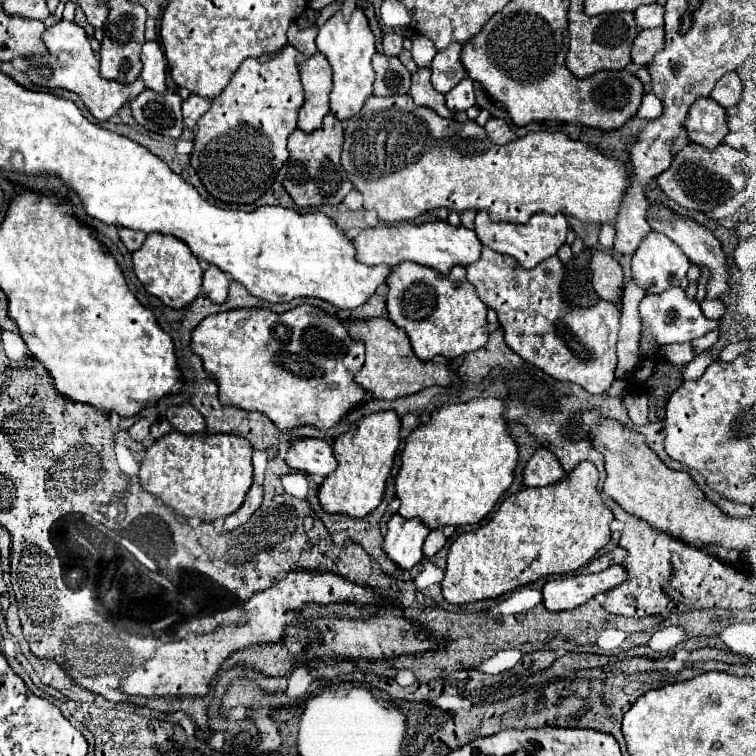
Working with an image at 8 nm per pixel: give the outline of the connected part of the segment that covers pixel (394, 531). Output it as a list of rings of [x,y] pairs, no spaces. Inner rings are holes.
[[[394,514],[388,522],[388,532],[382,542],[382,550],[388,558],[402,570],[416,566],[422,554],[422,542],[430,530],[418,520],[406,520],[400,514]]]

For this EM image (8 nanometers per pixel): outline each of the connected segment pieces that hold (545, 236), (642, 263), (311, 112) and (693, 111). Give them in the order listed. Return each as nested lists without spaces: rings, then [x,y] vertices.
[[[482,210],[476,214],[476,228],[474,232],[478,234],[480,242],[490,246],[492,250],[512,256],[522,268],[534,268],[542,260],[550,258],[556,254],[556,250],[566,242],[566,232],[568,232],[568,222],[566,216],[550,216],[546,212],[534,214],[526,224],[512,224],[512,222],[492,222],[490,216]]]
[[[654,230],[640,242],[638,250],[632,256],[632,276],[638,282],[638,286],[646,290],[646,294],[660,294],[672,284],[678,286],[680,280],[686,276],[688,268],[690,260],[686,258],[686,254],[682,254],[682,250],[678,250],[678,246],[674,246],[674,242],[666,238],[666,234]]]
[[[316,52],[300,64],[300,78],[304,86],[304,104],[298,110],[298,128],[314,132],[320,128],[322,118],[330,112],[328,94],[332,88],[332,70],[326,58]]]
[[[698,98],[688,112],[686,132],[690,142],[716,148],[728,134],[728,114],[712,98]]]

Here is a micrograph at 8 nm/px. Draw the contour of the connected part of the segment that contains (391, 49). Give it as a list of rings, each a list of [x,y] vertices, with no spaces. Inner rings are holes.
[[[388,32],[382,38],[382,46],[384,46],[386,56],[398,56],[402,50],[402,36],[396,32]]]

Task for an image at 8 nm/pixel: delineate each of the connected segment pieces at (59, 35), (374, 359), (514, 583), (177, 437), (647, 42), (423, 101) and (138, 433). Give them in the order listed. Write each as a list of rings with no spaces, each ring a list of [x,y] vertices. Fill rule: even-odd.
[[[66,20],[56,22],[54,26],[44,30],[42,42],[44,42],[48,54],[26,58],[26,62],[28,62],[26,74],[28,74],[30,82],[36,86],[44,86],[44,88],[64,88],[64,90],[76,92],[82,98],[88,112],[100,122],[116,116],[118,110],[124,106],[124,102],[134,100],[146,88],[142,78],[138,78],[132,84],[120,84],[114,80],[104,80],[98,72],[100,64],[98,64],[98,58],[94,56],[94,52],[90,48],[86,32],[76,22],[66,22]],[[34,76],[38,76],[36,78],[38,82],[34,82]]]
[[[388,318],[354,322],[350,328],[350,334],[354,334],[356,340],[364,340],[368,348],[364,368],[356,374],[356,380],[372,398],[396,400],[396,398],[404,398],[414,392],[420,392],[422,388],[428,388],[428,386],[460,386],[462,384],[456,372],[450,372],[446,358],[436,356],[428,362],[418,360],[412,352],[406,332],[394,326]]]
[[[580,462],[564,480],[544,488],[522,488],[510,494],[490,522],[478,530],[460,534],[448,552],[448,566],[442,580],[442,594],[450,604],[468,604],[488,598],[498,598],[520,586],[536,582],[540,578],[568,574],[584,566],[594,554],[610,540],[610,522],[614,520],[610,508],[598,494],[598,470],[592,462]]]
[[[170,432],[162,438],[158,438],[148,450],[140,464],[140,484],[146,492],[160,498],[166,506],[170,506],[174,512],[190,518],[198,516],[204,522],[212,522],[214,518],[228,516],[236,512],[246,492],[253,483],[252,444],[246,438],[240,436],[228,436],[228,434],[196,434],[196,436],[184,436],[180,432]]]
[[[658,26],[654,30],[640,30],[632,42],[632,62],[638,66],[646,66],[650,58],[662,48],[664,28]]]
[[[418,68],[418,72],[412,74],[410,96],[416,106],[428,106],[428,108],[436,110],[440,116],[454,120],[454,112],[448,110],[444,96],[440,92],[436,92],[430,84],[430,68]]]
[[[138,420],[130,430],[128,434],[132,436],[132,440],[136,442],[146,442],[148,440],[148,434],[150,434],[150,422],[148,420]]]

